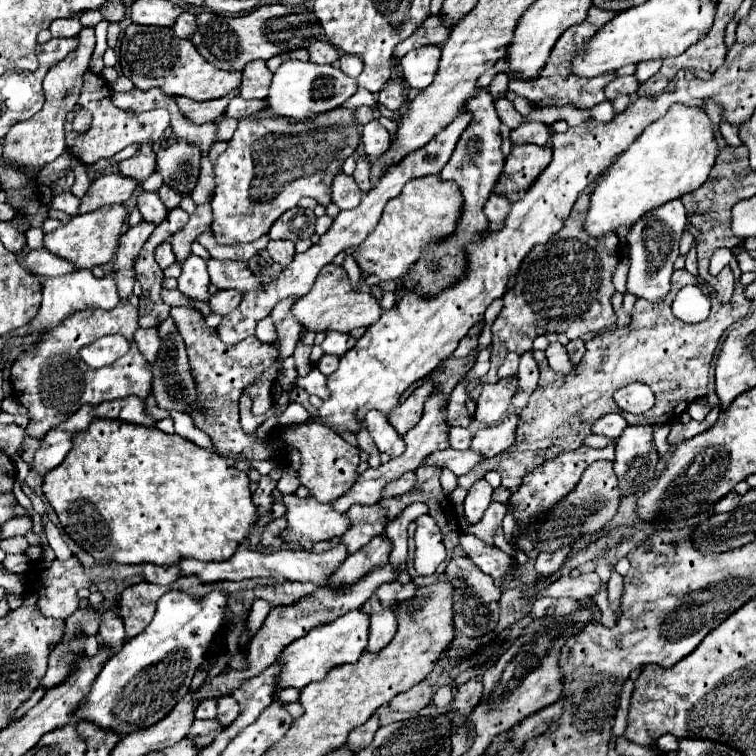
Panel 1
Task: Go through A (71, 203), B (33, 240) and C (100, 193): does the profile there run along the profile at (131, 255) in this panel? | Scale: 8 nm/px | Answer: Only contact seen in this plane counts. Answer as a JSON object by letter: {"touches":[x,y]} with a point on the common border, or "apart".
{"A":"apart","B":"apart","C":"apart"}

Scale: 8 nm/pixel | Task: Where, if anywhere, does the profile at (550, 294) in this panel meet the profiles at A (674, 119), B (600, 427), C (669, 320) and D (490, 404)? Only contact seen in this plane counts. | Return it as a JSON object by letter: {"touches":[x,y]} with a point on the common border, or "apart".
{"A":{"touches":[586,216]},"B":"apart","C":{"touches":[606,329]},"D":{"touches":[485,385]}}

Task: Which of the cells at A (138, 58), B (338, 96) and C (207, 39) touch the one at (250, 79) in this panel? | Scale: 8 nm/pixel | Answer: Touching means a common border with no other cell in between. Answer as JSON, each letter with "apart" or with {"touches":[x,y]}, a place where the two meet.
{"A":{"touches":[240,80]},"B":{"touches":[270,84]},"C":{"touches":[253,61]}}

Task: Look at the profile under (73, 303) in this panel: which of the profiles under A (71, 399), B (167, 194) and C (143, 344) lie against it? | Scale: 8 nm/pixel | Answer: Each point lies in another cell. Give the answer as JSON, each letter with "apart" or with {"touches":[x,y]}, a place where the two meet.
{"A":{"touches":[82,310]},"B":"apart","C":"apart"}

